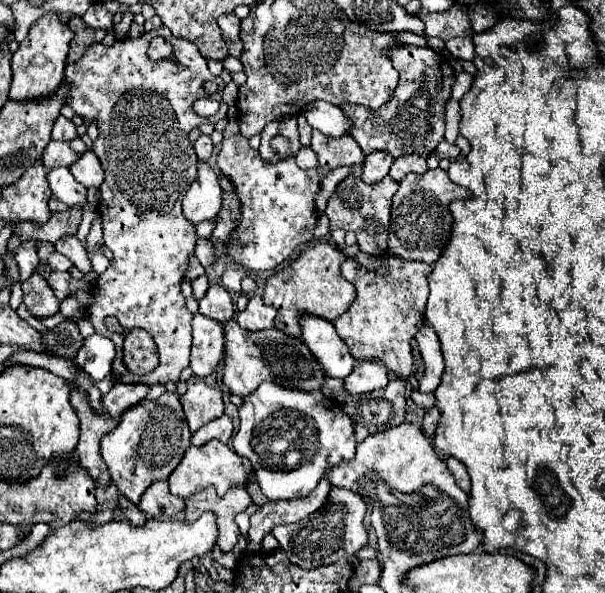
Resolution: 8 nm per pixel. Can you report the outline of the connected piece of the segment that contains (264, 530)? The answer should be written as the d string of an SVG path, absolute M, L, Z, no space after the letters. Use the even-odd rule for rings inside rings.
M321 479L319 485L305 499L295 499L289 503L265 503L265 505L261 505L251 517L251 527L249 527L251 543L247 549L251 553L257 553L261 549L263 537L269 535L273 531L273 527L301 521L307 515L311 515L313 511L317 511L317 507L321 507L321 503L325 503L329 489L331 489L331 483L327 479Z

